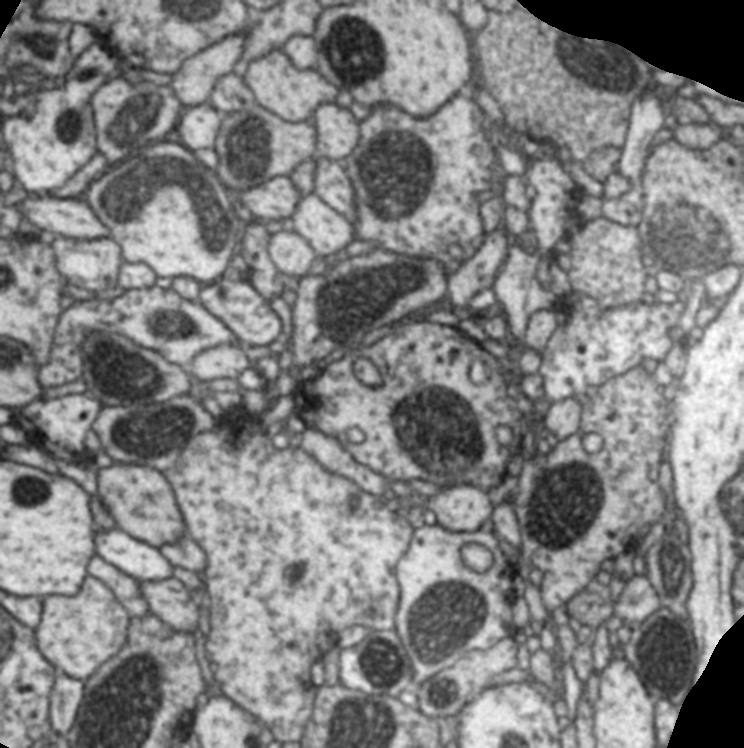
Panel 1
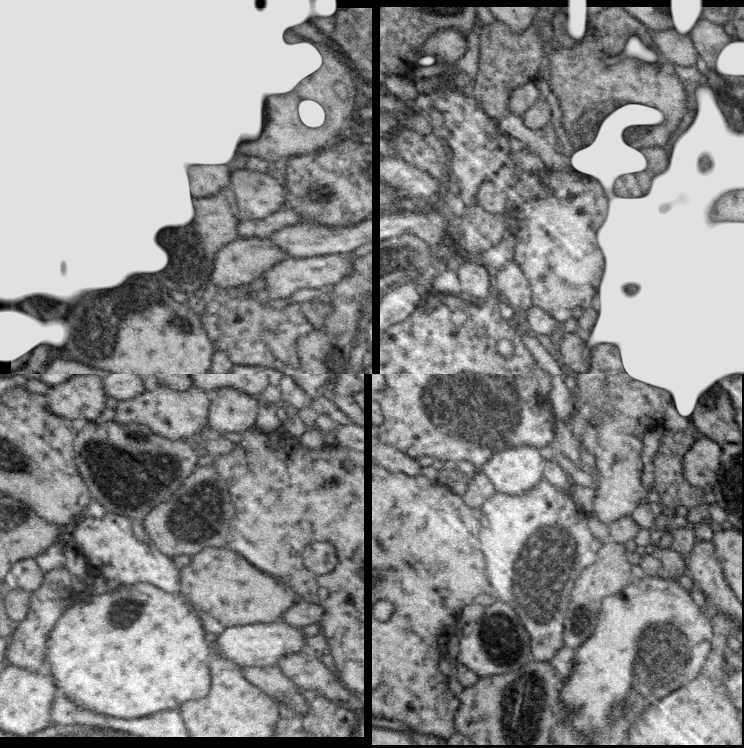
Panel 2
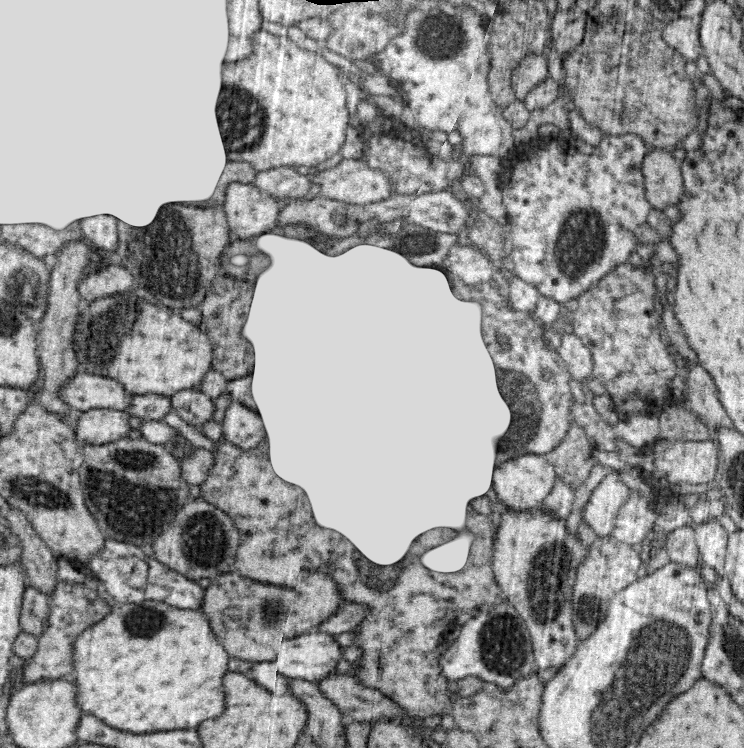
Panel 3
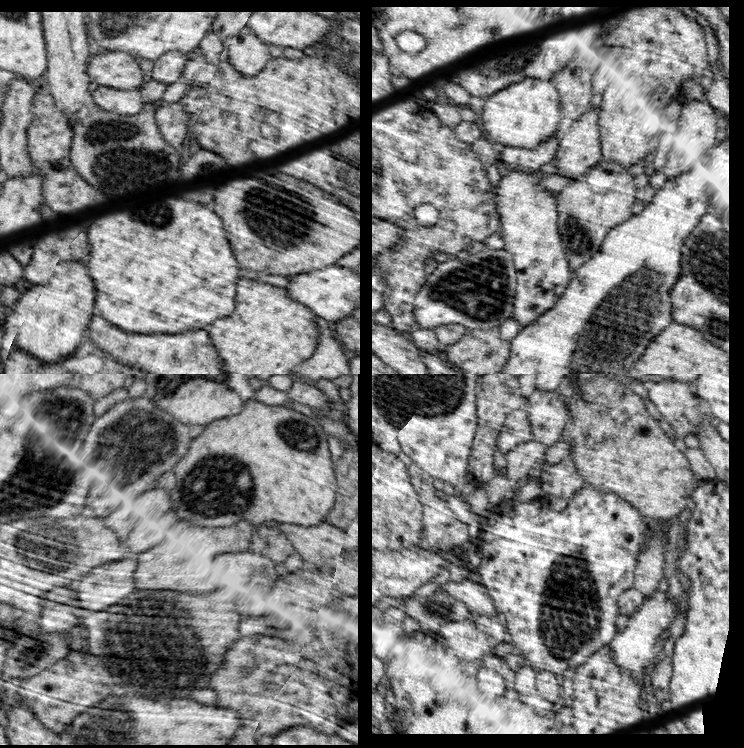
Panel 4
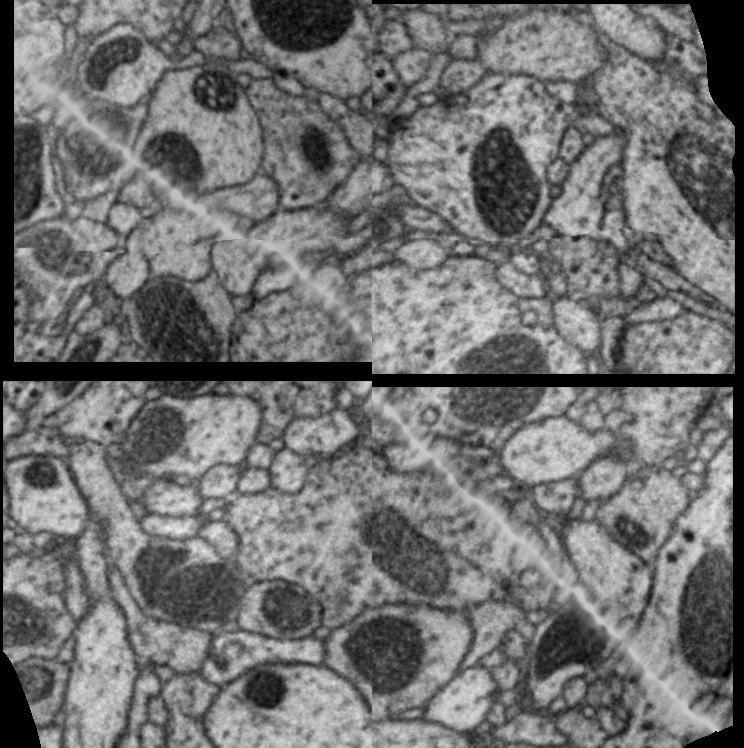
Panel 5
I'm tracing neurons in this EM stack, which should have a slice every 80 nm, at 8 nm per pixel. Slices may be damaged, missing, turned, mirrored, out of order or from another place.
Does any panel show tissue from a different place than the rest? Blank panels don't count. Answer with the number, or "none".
none

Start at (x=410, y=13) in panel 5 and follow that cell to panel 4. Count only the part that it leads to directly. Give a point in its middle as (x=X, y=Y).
(x=549, y=419)

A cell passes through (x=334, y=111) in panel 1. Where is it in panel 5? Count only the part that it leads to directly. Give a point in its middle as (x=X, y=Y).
(x=237, y=262)

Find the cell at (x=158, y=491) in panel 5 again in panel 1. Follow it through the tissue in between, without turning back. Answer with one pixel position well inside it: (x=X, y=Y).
(x=71, y=219)

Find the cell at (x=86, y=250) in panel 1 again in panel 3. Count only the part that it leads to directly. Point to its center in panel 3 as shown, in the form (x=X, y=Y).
(x=98, y=427)

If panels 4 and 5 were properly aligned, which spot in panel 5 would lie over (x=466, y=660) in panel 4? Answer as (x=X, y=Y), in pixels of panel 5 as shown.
(x=428, y=270)

